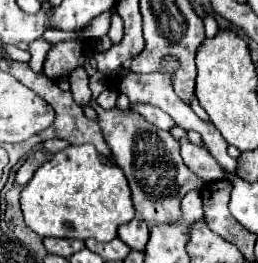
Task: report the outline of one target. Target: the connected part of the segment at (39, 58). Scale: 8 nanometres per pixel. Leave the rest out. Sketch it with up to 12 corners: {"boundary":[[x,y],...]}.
{"boundary":[[31,43],[31,69],[41,73],[51,43]]}

